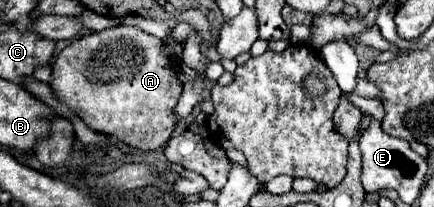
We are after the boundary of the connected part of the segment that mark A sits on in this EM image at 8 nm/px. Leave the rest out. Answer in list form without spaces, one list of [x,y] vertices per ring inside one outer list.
[[[120,24],[74,40],[56,56],[48,84],[88,128],[114,136],[130,148],[156,150],[170,140],[176,126],[172,108],[182,92],[178,66],[162,52],[160,38],[134,26]]]

